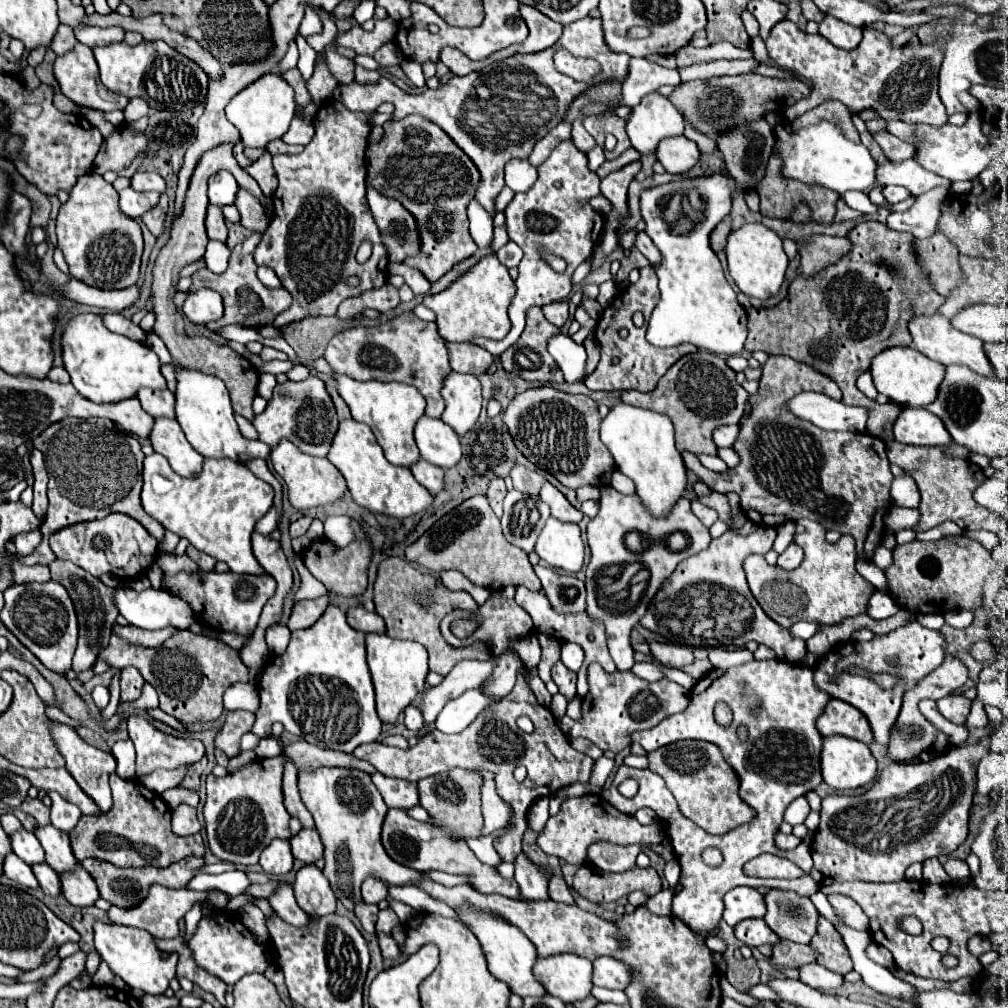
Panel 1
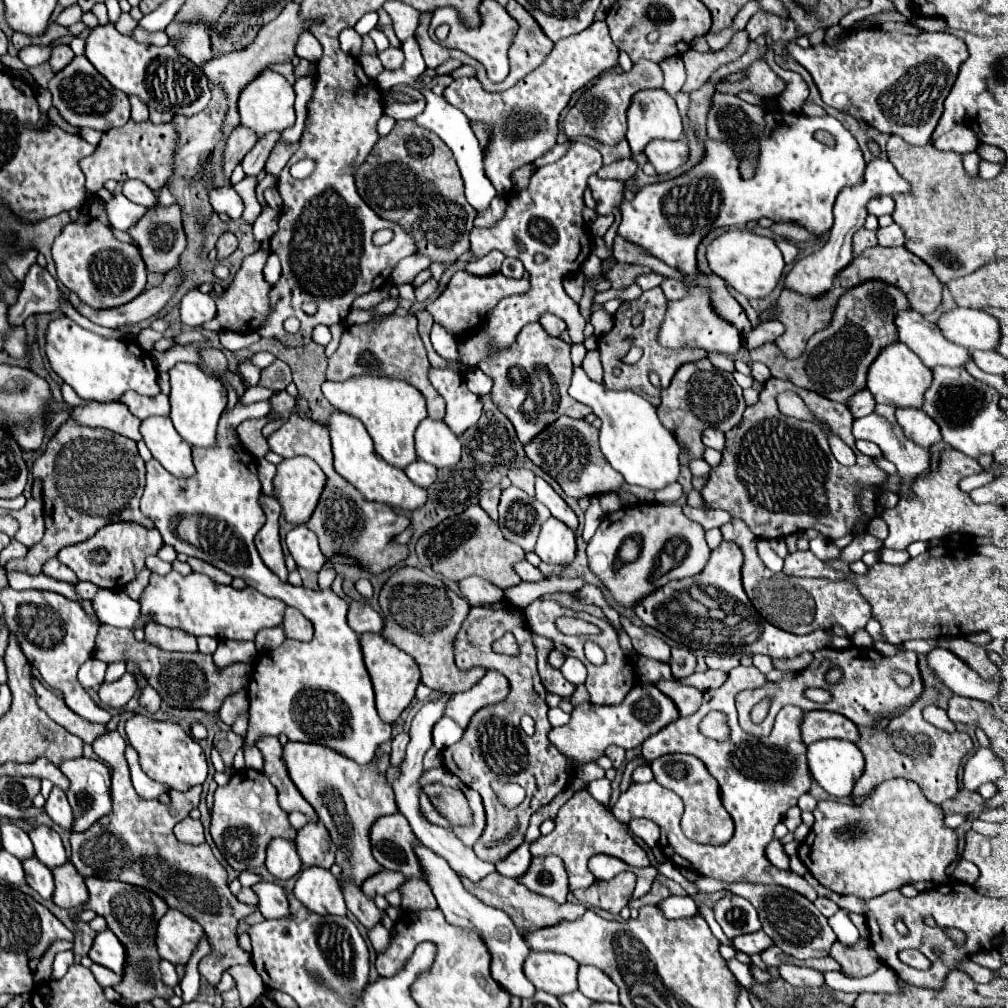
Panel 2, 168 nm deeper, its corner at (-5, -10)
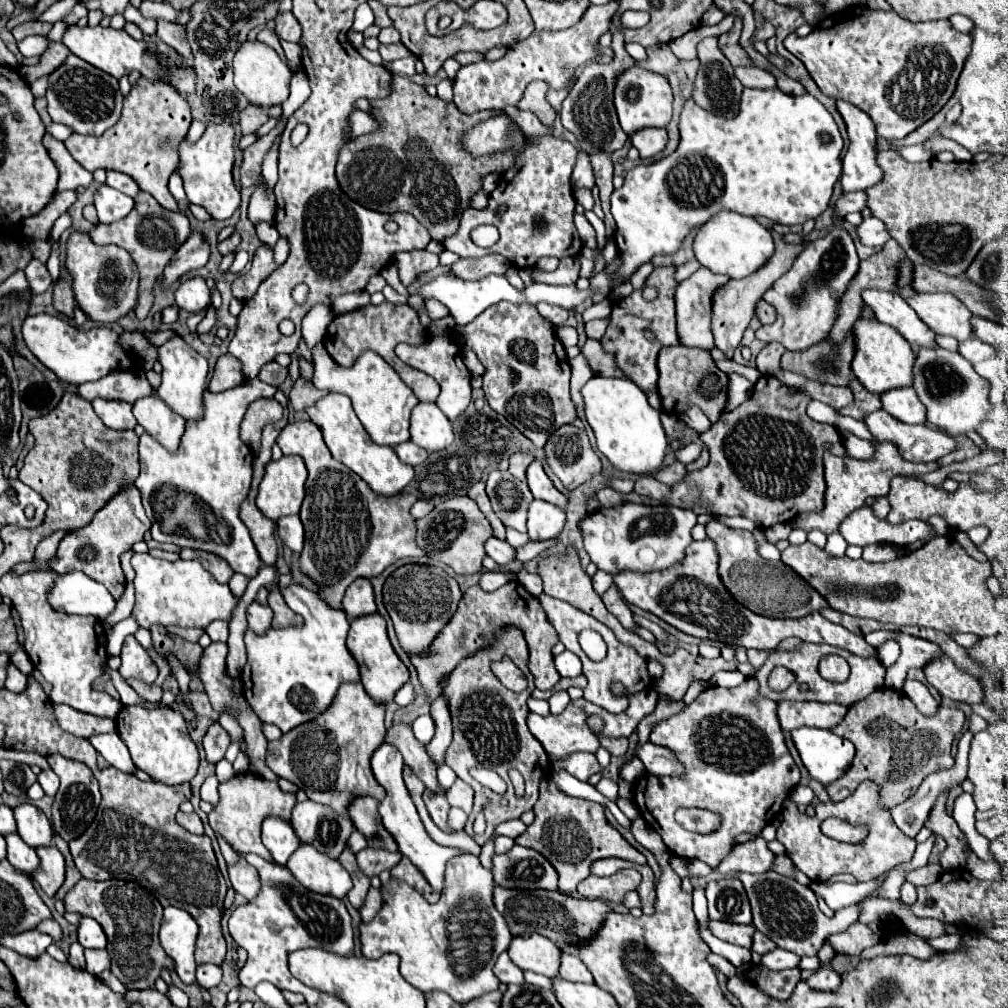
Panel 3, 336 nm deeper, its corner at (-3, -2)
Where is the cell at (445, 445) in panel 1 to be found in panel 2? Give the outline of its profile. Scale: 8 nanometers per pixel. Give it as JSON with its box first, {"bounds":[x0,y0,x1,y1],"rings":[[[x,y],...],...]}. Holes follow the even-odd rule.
{"bounds":[416,417,460,467],"rings":[[[426,417],[416,433],[416,455],[434,467],[452,467],[460,461],[460,441],[444,421]]]}

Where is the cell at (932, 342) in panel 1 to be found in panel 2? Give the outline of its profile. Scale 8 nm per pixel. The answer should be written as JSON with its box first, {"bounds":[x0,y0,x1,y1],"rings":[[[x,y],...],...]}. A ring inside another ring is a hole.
{"bounds":[896,311,968,369],"rings":[[[898,311],[896,329],[902,343],[906,343],[930,369],[936,365],[948,367],[964,367],[968,359],[968,351],[944,337],[936,331],[936,325],[926,321],[916,311]]]}

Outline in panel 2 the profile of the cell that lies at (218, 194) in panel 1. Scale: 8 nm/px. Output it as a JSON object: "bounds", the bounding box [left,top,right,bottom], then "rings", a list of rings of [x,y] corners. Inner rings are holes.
{"bounds":[208,187,244,219],"rings":[[[208,187],[208,201],[216,213],[226,213],[230,219],[240,219],[244,205],[234,187]]]}

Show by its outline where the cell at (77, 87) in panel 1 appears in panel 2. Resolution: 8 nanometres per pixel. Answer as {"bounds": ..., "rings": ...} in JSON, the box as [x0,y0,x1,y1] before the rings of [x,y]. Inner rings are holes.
{"bounds":[48,55,130,131],"rings":[[[80,55],[74,57],[70,65],[66,65],[60,73],[56,73],[48,89],[54,97],[54,107],[58,109],[60,117],[74,127],[90,127],[96,131],[110,131],[114,127],[122,127],[130,119],[130,103],[128,95],[114,89],[94,67],[92,63]]]}

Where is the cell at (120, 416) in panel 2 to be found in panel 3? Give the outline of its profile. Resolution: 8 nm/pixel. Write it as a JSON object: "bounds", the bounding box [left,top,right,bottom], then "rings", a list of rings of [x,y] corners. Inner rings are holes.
{"bounds":[96,399,136,429],"rings":[[[96,399],[96,415],[110,429],[134,429],[136,419],[132,415],[132,405],[124,401]]]}

